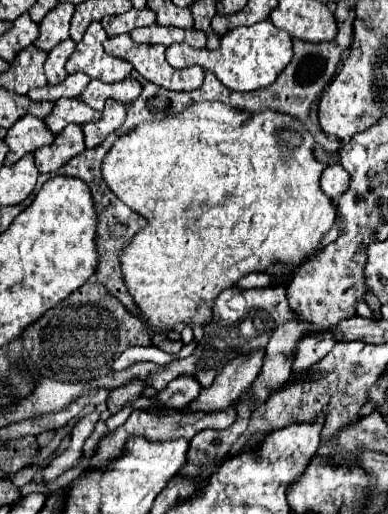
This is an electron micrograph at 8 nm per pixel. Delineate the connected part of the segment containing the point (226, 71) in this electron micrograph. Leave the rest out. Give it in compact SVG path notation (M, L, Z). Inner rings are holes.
M271 21L255 23L249 27L237 27L221 37L221 45L215 51L195 49L191 45L169 45L167 63L175 69L199 65L205 71L211 71L227 89L231 91L257 91L271 85L277 75L287 67L293 57L293 39L283 29L277 29Z

